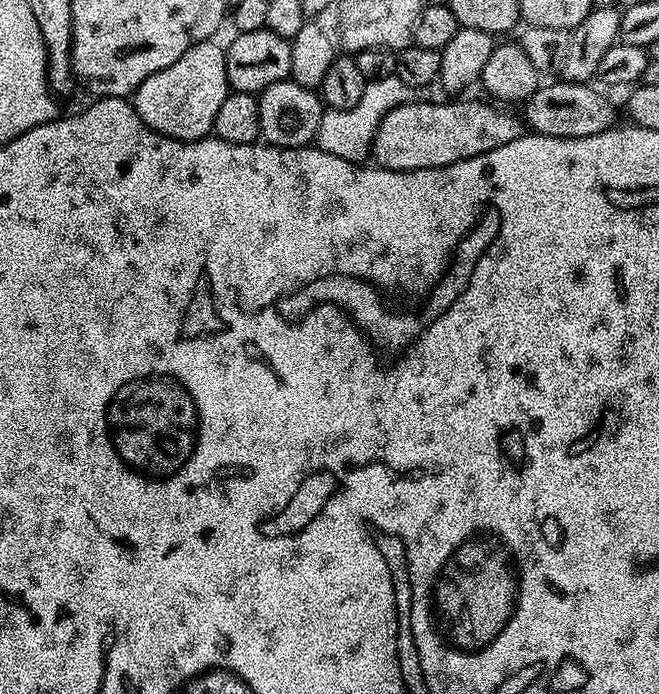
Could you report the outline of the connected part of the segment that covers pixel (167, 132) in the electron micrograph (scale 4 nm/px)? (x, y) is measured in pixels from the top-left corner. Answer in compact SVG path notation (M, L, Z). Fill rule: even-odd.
M215 39L203 40L192 44L178 62L170 62L166 70L150 74L146 82L137 86L134 93L134 107L155 132L175 140L202 140L212 132L214 118L218 118L218 109L226 102L228 79L226 78L225 49L216 45Z

